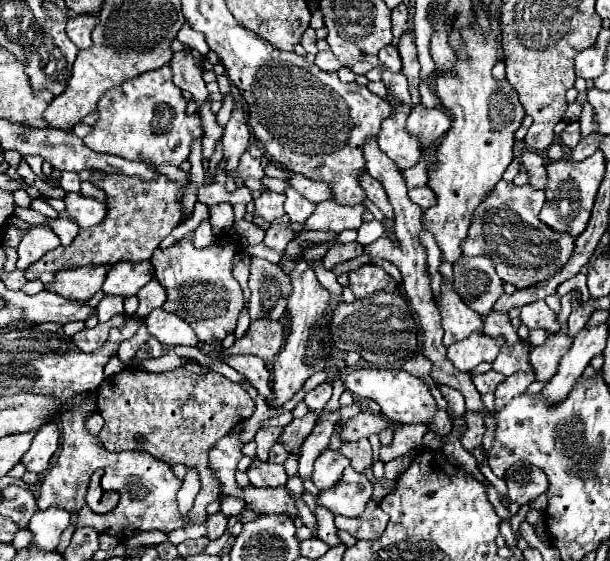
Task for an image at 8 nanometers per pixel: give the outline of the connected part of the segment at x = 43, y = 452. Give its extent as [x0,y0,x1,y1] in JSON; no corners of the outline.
[20,422,60,474]

